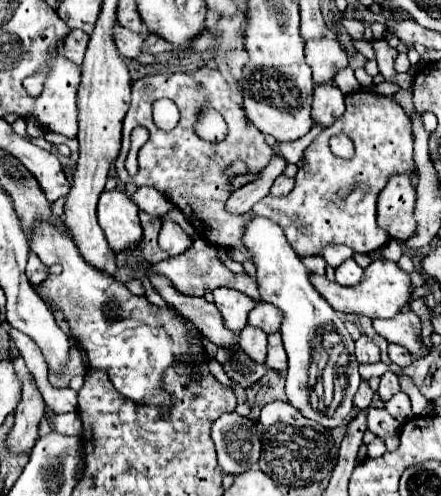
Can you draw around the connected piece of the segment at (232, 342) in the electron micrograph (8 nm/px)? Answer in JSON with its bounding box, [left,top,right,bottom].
[148,277,238,349]

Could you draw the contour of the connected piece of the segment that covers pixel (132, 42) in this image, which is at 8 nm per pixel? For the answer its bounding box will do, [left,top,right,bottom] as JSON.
[114,23,148,59]

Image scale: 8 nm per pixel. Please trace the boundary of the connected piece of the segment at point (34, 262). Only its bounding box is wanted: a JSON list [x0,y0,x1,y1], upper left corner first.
[26,251,48,285]

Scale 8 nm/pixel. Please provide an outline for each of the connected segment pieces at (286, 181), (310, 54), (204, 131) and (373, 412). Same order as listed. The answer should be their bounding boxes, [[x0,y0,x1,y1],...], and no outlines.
[[270,175,296,197],[306,37,348,83],[196,111,228,141],[366,407,400,439]]

